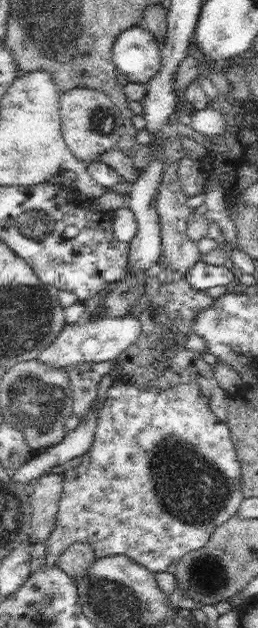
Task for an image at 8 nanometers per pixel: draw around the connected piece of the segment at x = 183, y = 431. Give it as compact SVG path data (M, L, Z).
M117 379L113 382L107 395L107 399L101 407L101 417L97 430L97 437L92 450L83 456L83 462L76 468L68 468L66 473L65 493L61 501L61 511L59 521L57 522L54 535L46 543L48 555L46 558L46 568L54 568L62 555L70 549L70 546L78 542L88 542L94 546L98 558L108 558L117 555L127 555L134 558L134 561L140 565L146 566L156 572L167 573L172 564L178 565L182 558L186 557L190 552L204 549L216 533L216 528L224 524L226 520L238 514L238 504L242 500L242 482L238 476L240 474L240 460L235 449L235 443L231 439L231 431L228 425L216 416L215 410L211 405L212 399L203 393L201 384L191 382L188 384L179 384L171 389L157 390L157 388L143 389L136 383Z

